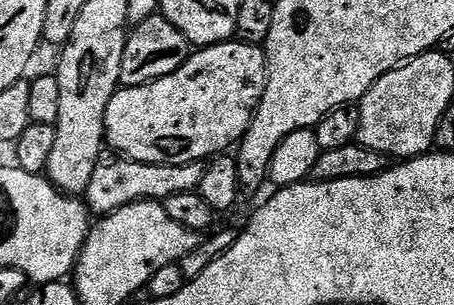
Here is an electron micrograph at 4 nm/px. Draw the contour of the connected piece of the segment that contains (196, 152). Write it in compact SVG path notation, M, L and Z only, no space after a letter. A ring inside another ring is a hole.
M231 40L195 49L172 76L143 86L122 86L108 100L106 141L111 151L144 164L188 164L222 156L248 132L266 87L266 52L262 46Z

